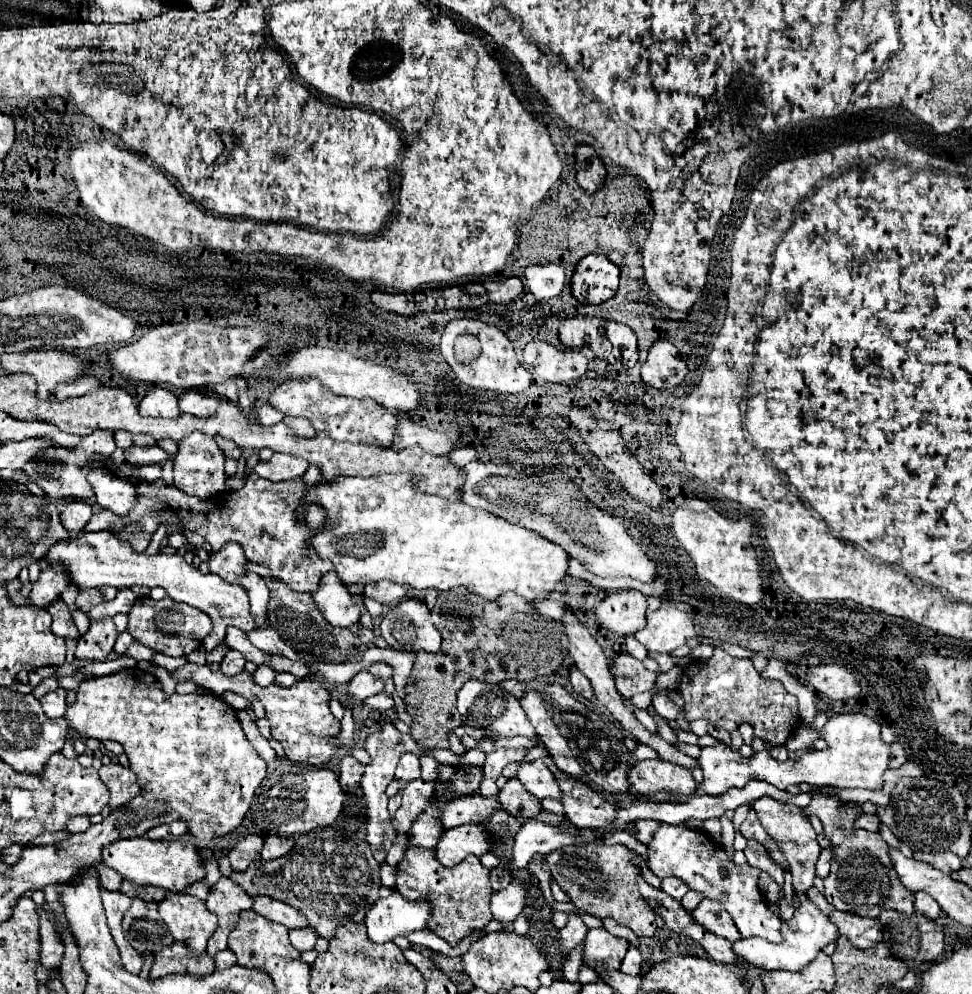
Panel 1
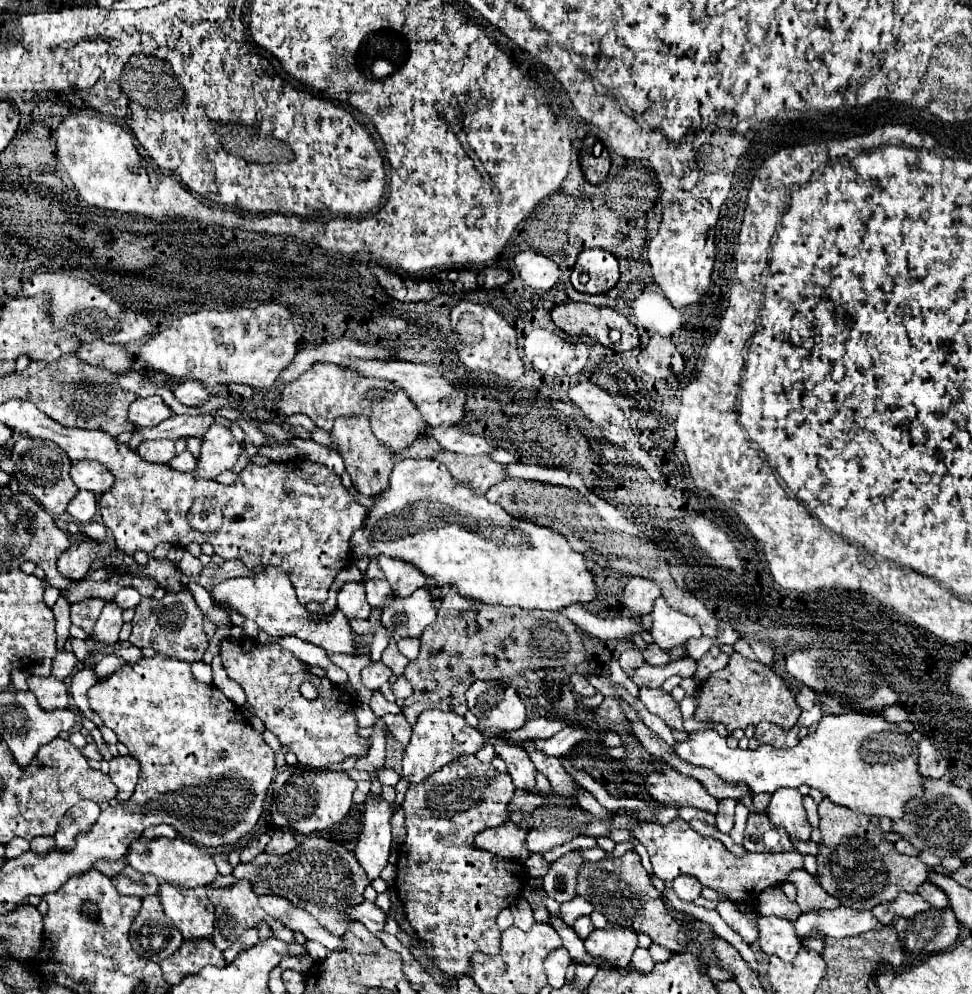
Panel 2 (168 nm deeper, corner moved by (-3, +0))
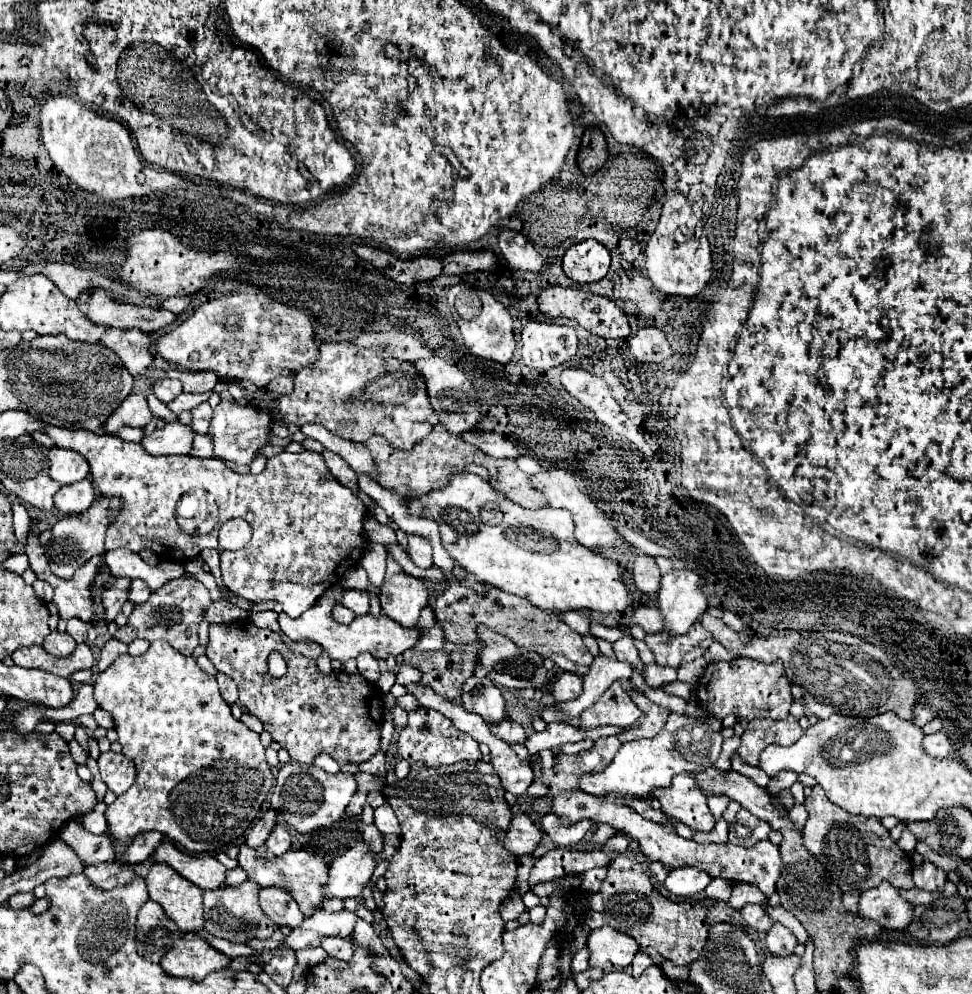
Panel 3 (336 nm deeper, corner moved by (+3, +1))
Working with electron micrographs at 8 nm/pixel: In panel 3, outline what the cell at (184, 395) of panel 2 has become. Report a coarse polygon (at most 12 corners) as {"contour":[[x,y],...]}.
{"contour":[[160,378],[152,392],[162,402],[182,394],[182,382]]}

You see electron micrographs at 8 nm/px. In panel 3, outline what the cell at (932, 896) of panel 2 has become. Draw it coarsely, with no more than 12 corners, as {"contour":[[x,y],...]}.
{"contour":[[924,860],[914,868],[920,890],[936,892],[946,882],[946,872]]}

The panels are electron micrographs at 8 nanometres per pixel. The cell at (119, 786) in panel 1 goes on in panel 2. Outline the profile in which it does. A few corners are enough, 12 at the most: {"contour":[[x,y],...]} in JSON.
{"contour":[[114,757],[110,779],[118,803],[134,793],[140,765],[134,757]]}

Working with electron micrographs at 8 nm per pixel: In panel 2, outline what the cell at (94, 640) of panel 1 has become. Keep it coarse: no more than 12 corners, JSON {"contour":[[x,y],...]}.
{"contour":[[114,601],[100,613],[90,633],[92,641],[114,645],[122,623],[122,609]]}

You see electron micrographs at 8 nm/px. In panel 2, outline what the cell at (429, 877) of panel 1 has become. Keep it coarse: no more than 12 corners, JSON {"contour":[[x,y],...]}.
{"contour":[[476,755],[412,783],[396,891],[434,965],[496,955],[522,863],[472,847],[510,775]]}

